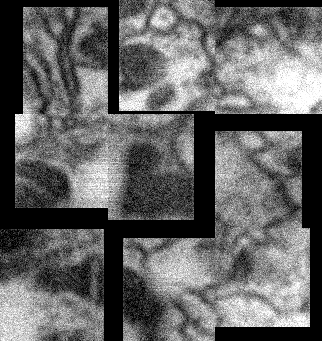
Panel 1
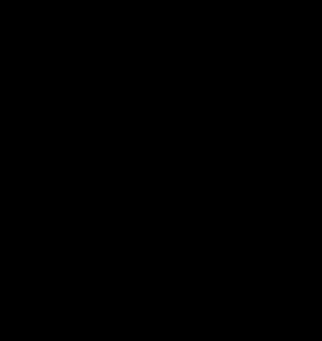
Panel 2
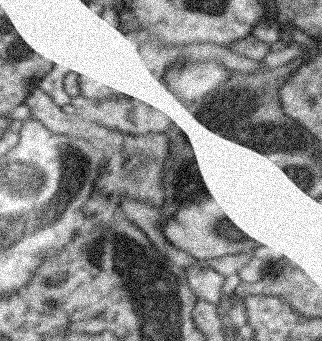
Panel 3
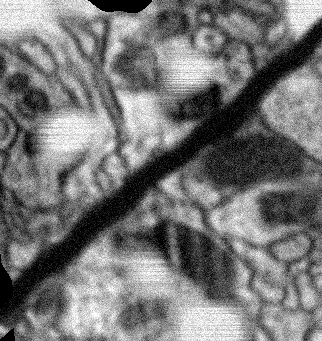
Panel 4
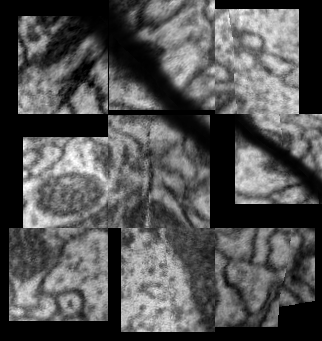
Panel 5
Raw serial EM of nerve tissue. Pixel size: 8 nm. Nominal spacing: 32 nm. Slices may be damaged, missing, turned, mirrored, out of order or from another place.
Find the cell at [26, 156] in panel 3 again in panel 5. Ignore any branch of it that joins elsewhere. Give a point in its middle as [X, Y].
[93, 198]

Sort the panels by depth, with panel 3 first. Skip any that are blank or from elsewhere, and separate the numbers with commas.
3, 5, 4, 1

